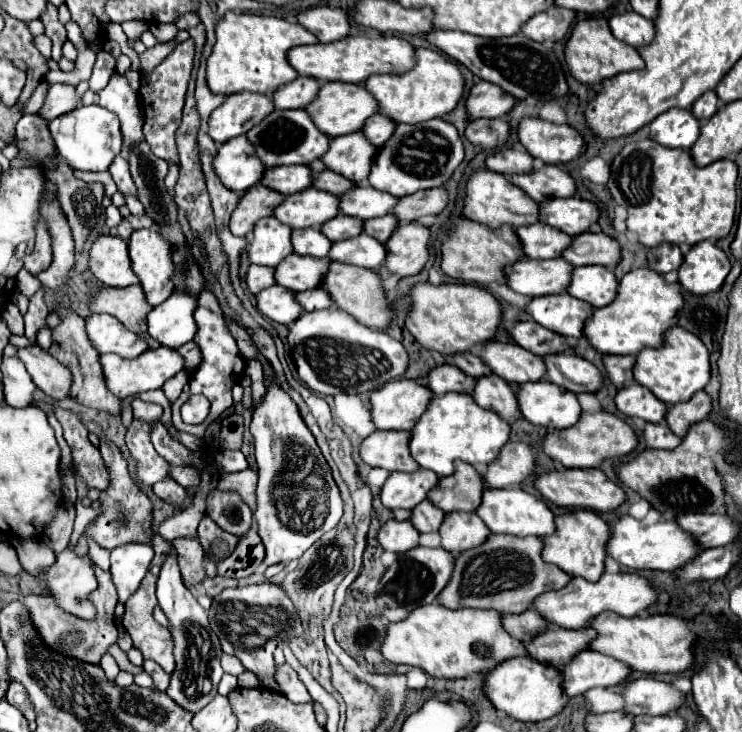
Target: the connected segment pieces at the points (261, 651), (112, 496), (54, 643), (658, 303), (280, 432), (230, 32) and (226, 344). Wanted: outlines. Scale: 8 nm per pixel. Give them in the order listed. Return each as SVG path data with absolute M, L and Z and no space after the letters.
M271 582L223 590L213 598L213 604L209 608L209 622L223 646L223 652L237 656L243 666L257 678L275 676L273 648L269 648L271 640L277 646L279 640L289 640L301 636L303 632L301 616L297 616L295 604L289 600L287 592L281 586Z
M99 438L99 440L101 440L101 444L99 444L101 456L109 468L109 474L111 474L111 486L105 492L101 492L101 510L103 512L85 528L85 534L87 534L87 538L93 538L95 542L99 542L107 550L113 550L113 548L117 548L121 544L129 544L129 542L151 544L153 504L151 504L149 496L137 486L137 482L129 476L127 460L123 458L121 450L107 438Z
M95 566L95 576L99 578L99 588L93 594L89 594L89 602L93 602L97 608L97 616L93 620L79 620L75 616L69 616L55 604L53 596L49 596L49 594L31 594L31 596L23 598L25 608L29 608L29 618L33 620L37 634L41 636L41 640L45 640L47 648L53 648L55 652L73 656L75 660L89 662L89 664L99 664L99 660L107 652L107 648L117 642L117 628L113 622L117 590L111 582L111 576L105 570Z
M637 268L621 278L615 302L595 310L593 318L585 324L585 336L603 354L639 354L643 348L661 348L665 344L665 332L677 324L681 308L683 296L679 282L669 284L651 268Z
M273 380L253 410L251 434L257 458L257 510L253 512L259 536L267 550L263 568L299 558L321 534L335 528L343 516L343 500L315 436L303 422L297 404Z
M227 12L217 24L217 44L207 60L207 84L213 94L223 96L237 92L259 92L271 96L283 84L289 84L299 76L299 72L287 62L287 52L295 46L317 42L317 36L301 24L291 24L275 16Z
M199 306L199 308L195 310L195 320L197 320L197 326L199 326L199 330L197 330L197 334L195 334L195 342L197 342L197 346L201 348L203 364L193 372L193 376L191 376L191 380L189 380L189 394L203 394L203 396L211 402L211 412L209 412L209 416L205 418L205 422L193 426L193 424L185 424L185 422L181 420L181 414L179 414L181 404L183 404L183 400L187 400L187 396L181 396L177 402L173 402L171 410L173 410L173 424L175 424L177 430L189 432L189 434L193 434L193 436L197 436L197 438L203 438L205 428L207 428L215 418L219 418L219 416L225 412L225 408L233 406L231 388L233 388L235 382L239 382L239 380L243 378L243 374L245 374L245 372L243 372L243 370L245 370L245 360L239 356L237 342L235 342L233 334L229 332L223 314L215 314L215 312L211 312L209 308Z

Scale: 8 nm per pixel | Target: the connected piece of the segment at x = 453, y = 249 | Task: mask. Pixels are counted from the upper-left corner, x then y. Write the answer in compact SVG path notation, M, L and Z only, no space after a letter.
M461 218L449 238L443 242L441 268L449 278L463 280L487 288L489 284L505 284L505 268L515 264L519 258L525 258L521 242L511 226L501 226L499 230L489 230L487 226Z

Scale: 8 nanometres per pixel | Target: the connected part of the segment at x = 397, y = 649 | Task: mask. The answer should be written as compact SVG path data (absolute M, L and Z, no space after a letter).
M427 604L413 610L409 618L389 626L381 652L385 660L393 664L409 664L435 678L467 678L477 672L493 670L509 658L527 656L525 642L505 632L501 616L501 612L493 610L449 610L441 604Z

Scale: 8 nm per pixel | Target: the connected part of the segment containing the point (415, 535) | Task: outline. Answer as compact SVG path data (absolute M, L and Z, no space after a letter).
M389 520L387 524L381 526L379 530L379 544L385 550L391 552L407 552L409 548L417 548L419 546L419 532L417 528L413 528L407 522L399 522L399 520Z

